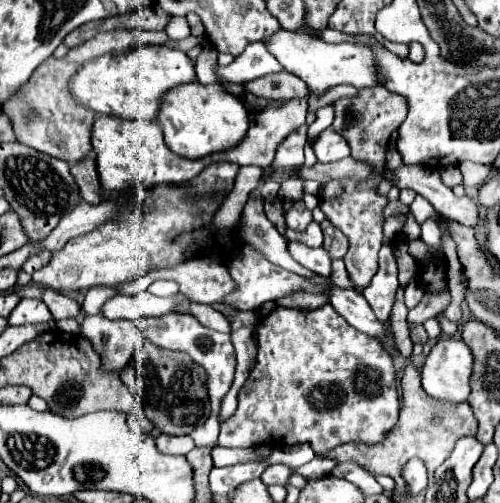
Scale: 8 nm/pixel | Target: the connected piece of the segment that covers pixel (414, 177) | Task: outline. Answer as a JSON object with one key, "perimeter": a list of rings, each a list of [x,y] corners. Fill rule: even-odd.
{"perimeter":[[[404,165],[400,169],[384,171],[384,179],[388,179],[390,175],[396,175],[398,189],[414,189],[418,195],[428,199],[440,215],[468,225],[472,229],[482,225],[484,219],[480,215],[478,203],[474,203],[470,197],[456,197],[452,189],[442,183],[438,169],[424,165]]]}

